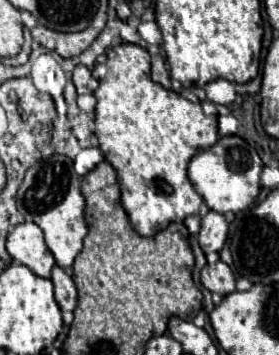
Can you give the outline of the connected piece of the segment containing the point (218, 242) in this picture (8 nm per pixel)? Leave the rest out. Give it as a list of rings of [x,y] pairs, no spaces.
[[[209,211],[203,217],[199,231],[199,245],[205,254],[221,251],[221,247],[227,241],[227,231],[229,231],[229,223],[221,213]]]

